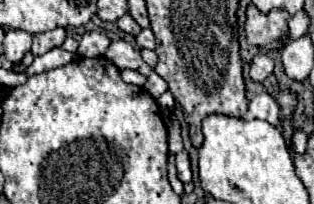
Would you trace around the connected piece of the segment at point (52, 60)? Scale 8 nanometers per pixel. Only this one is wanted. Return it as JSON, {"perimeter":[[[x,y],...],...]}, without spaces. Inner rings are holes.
{"perimeter":[[[61,47],[57,49],[51,49],[47,51],[45,55],[41,57],[35,57],[35,61],[27,67],[27,75],[37,75],[37,73],[43,73],[43,71],[49,71],[49,69],[55,69],[55,67],[63,67],[67,63],[71,63],[75,59],[75,53],[69,53]]]}

